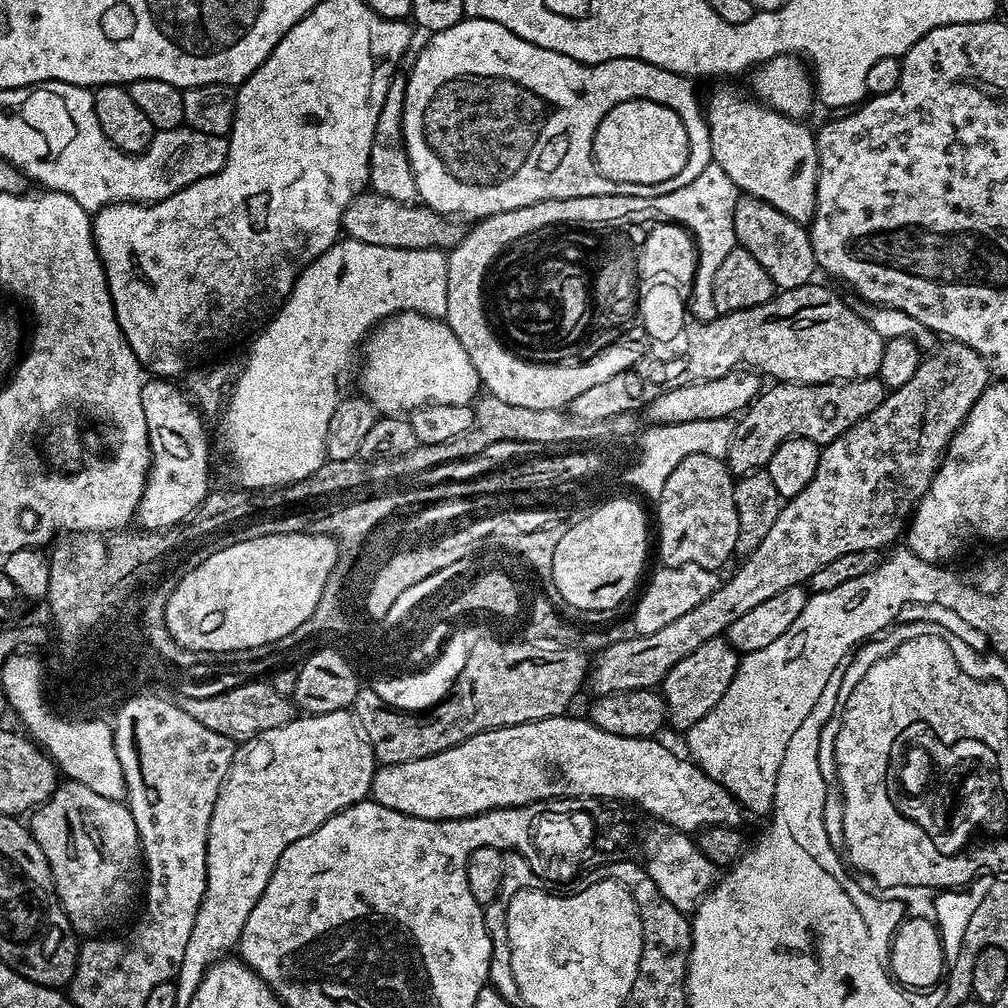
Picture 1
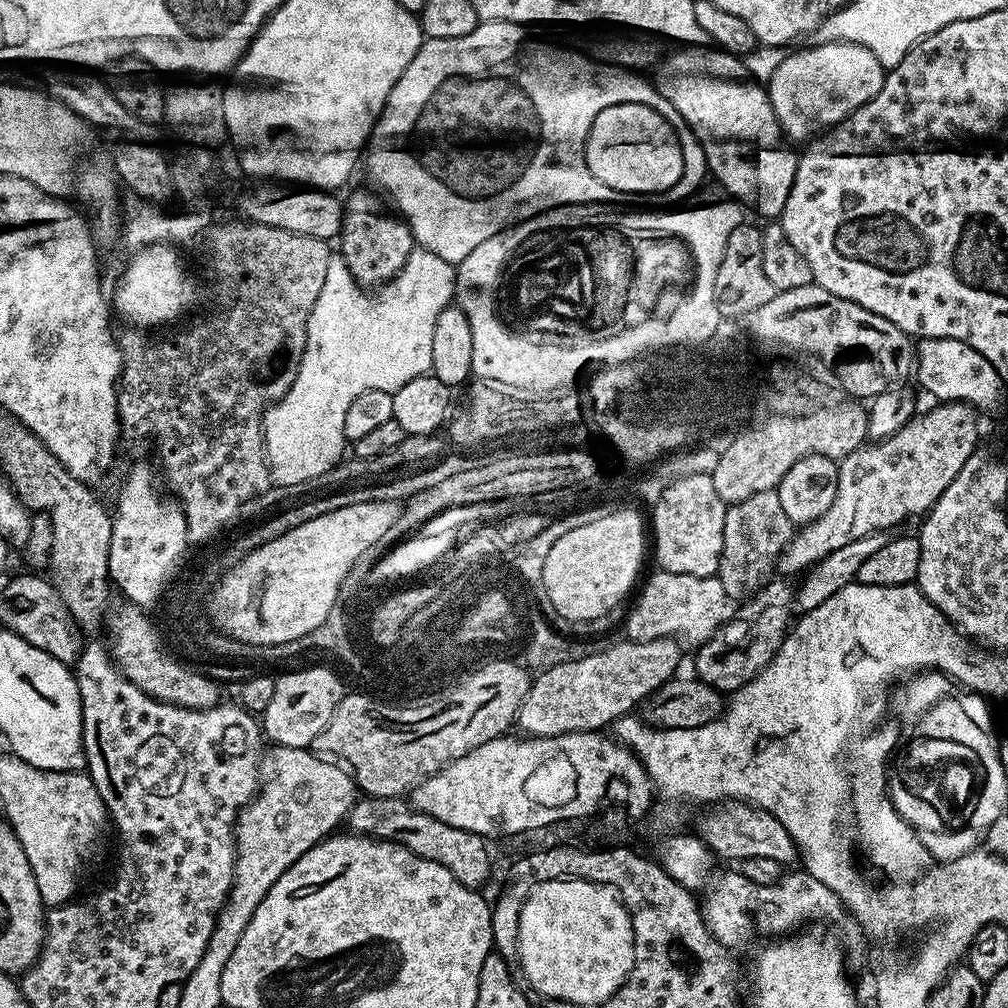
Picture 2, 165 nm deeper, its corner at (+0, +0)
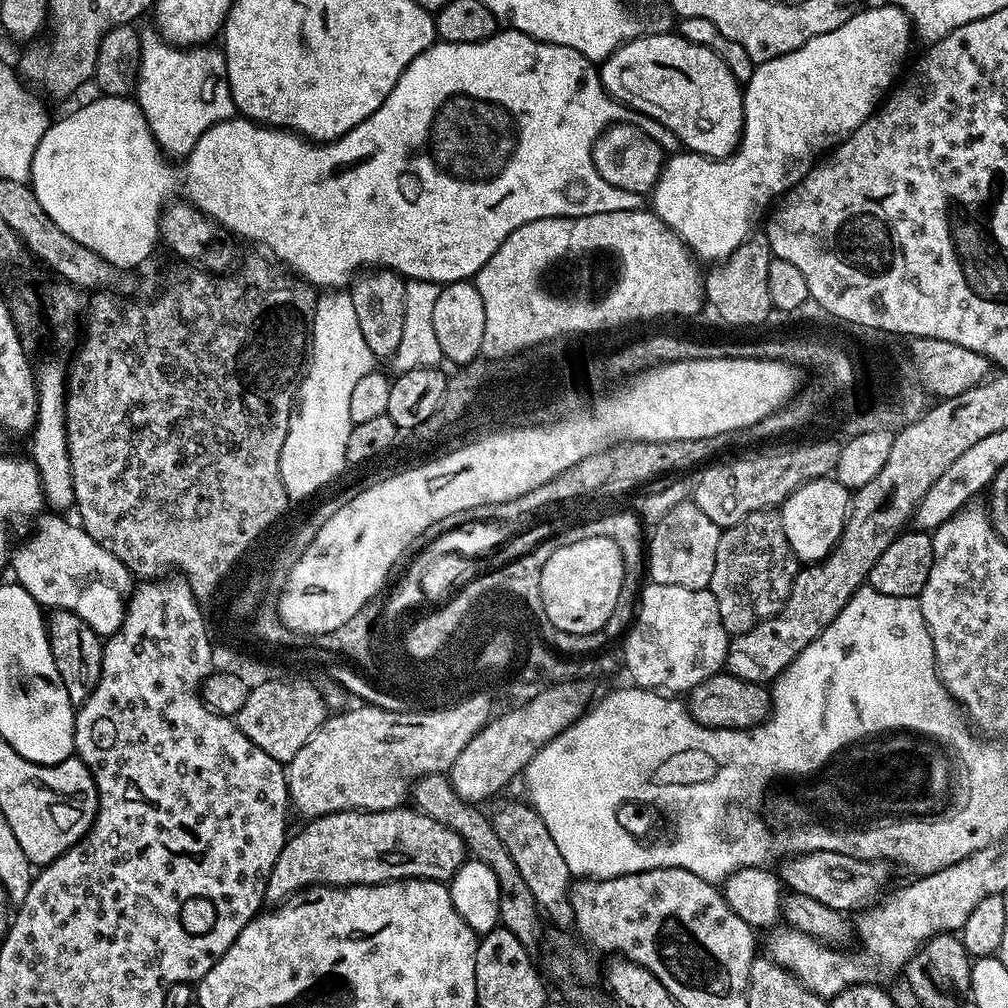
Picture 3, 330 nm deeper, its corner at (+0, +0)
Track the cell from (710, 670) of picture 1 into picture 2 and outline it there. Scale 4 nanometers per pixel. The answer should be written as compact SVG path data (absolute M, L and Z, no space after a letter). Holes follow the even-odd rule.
M769 579L751 597L752 604L745 606L741 616L733 615L709 640L695 649L695 679L709 684L721 694L731 694L743 684L749 684L772 661L774 654L778 654L794 620L794 588L788 585L791 583L787 579L779 579Z

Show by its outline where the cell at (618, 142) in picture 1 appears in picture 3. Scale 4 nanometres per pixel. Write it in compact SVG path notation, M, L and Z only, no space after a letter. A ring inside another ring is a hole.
M607 120L592 136L592 144L588 144L588 160L592 160L592 169L602 174L605 185L609 189L617 188L620 192L644 192L651 193L658 181L660 172L664 168L666 157L673 151L674 144L660 144L658 134L645 122L636 120Z

